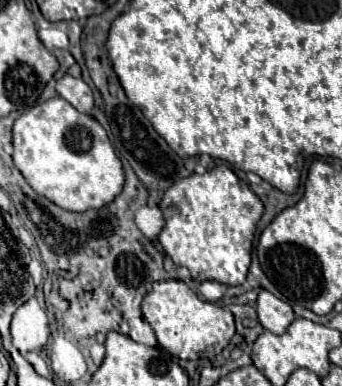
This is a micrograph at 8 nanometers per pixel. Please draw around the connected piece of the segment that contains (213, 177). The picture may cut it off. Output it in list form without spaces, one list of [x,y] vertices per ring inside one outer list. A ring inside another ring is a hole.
[[[220,165],[204,175],[192,173],[174,183],[166,189],[160,209],[166,223],[158,241],[176,265],[190,269],[194,281],[212,279],[224,285],[242,285],[246,281],[254,231],[264,215],[264,205],[230,167]]]

